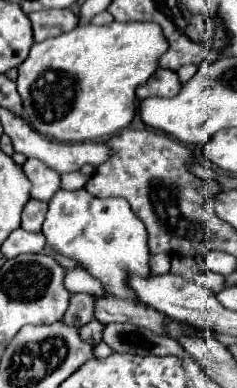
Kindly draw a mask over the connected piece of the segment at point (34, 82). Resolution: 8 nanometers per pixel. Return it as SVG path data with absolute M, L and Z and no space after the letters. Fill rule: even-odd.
M110 23L106 27L84 25L58 37L34 43L28 59L18 67L18 93L24 103L26 121L42 135L58 141L96 141L130 125L134 117L136 87L158 69L158 57L166 51L162 29L154 23Z

